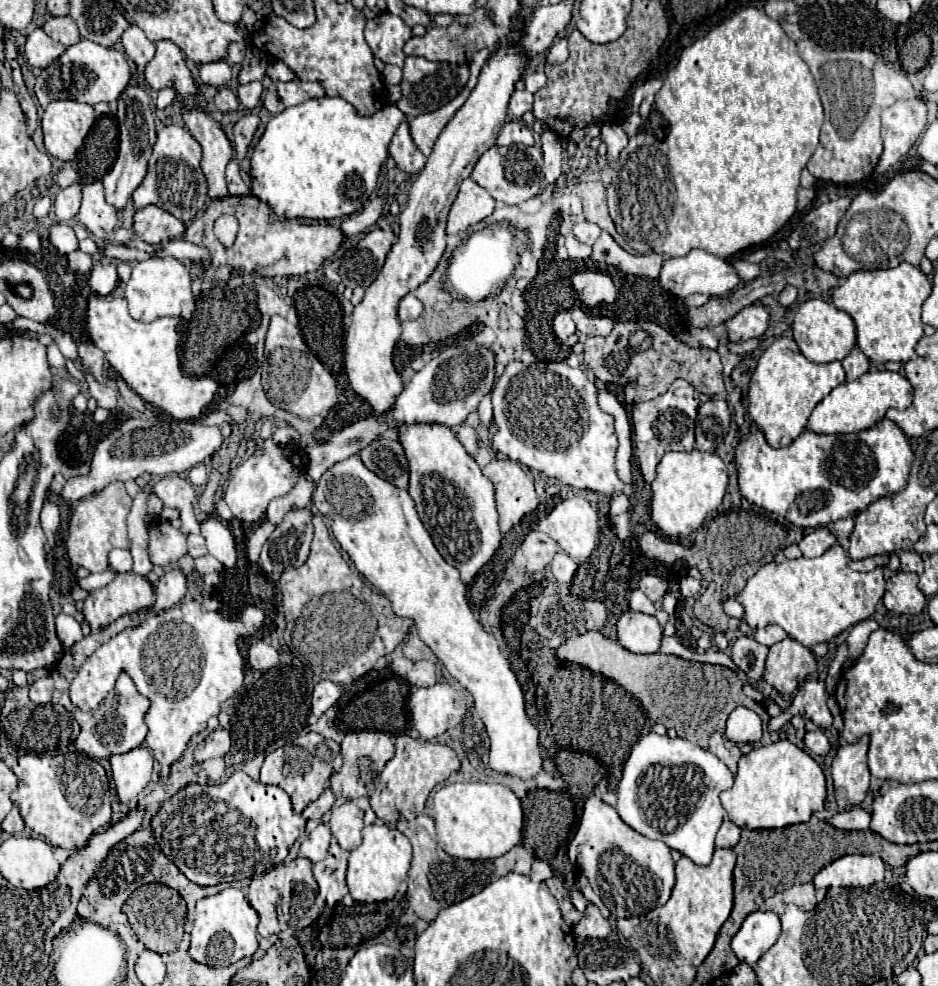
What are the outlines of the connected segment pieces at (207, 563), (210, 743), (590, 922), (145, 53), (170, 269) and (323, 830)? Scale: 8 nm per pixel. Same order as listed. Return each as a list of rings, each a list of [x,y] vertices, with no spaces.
[[[206,554],[206,556],[202,556],[202,558],[196,558],[194,564],[196,564],[196,570],[198,570],[200,574],[222,572],[222,570],[224,570],[224,566],[222,566],[214,556],[210,556],[210,554]]]
[[[218,728],[196,746],[194,760],[204,762],[204,760],[210,760],[210,758],[220,758],[230,750],[230,747],[230,732],[224,728]]]
[[[588,904],[584,918],[574,926],[574,936],[578,942],[584,942],[588,938],[606,938],[610,930],[610,922],[602,918],[600,910],[594,904]]]
[[[130,26],[124,32],[122,46],[124,46],[128,58],[132,58],[136,62],[138,70],[142,70],[154,58],[154,44],[146,38],[146,34],[138,26]]]
[[[148,258],[136,262],[124,292],[132,318],[138,322],[152,322],[162,316],[180,316],[184,304],[192,302],[190,282],[190,268],[176,258]]]
[[[320,824],[314,832],[310,832],[302,844],[300,844],[300,856],[312,860],[312,862],[320,862],[320,858],[324,858],[324,854],[328,854],[328,844],[330,844],[330,828],[326,824]]]

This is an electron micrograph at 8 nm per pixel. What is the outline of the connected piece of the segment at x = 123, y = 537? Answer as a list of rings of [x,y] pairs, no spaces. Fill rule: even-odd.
[[[112,482],[92,498],[78,502],[70,518],[70,534],[66,540],[68,558],[74,566],[88,568],[90,572],[104,572],[108,564],[108,552],[114,548],[128,548],[126,516],[130,512],[132,498],[128,496],[122,482]]]

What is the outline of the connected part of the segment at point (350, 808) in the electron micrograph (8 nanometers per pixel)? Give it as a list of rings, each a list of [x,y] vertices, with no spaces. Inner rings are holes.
[[[346,802],[332,810],[330,828],[332,836],[338,840],[338,844],[344,850],[354,850],[362,842],[362,828],[364,828],[364,812],[354,804]]]

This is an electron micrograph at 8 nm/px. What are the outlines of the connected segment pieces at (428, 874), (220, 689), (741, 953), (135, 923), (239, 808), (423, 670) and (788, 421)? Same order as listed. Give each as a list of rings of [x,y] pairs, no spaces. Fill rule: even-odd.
[[[420,814],[414,820],[398,822],[398,830],[408,836],[408,840],[412,842],[412,848],[414,848],[412,868],[410,868],[408,880],[406,880],[408,882],[408,902],[414,908],[414,912],[418,914],[418,918],[422,918],[426,922],[432,922],[442,908],[448,908],[464,898],[478,894],[490,882],[512,872],[516,866],[516,852],[510,852],[510,854],[496,858],[496,860],[472,862],[472,860],[452,858],[444,850],[438,850],[434,820],[428,814]]]
[[[198,600],[182,602],[174,608],[160,612],[158,616],[148,618],[144,624],[136,628],[126,628],[124,632],[116,634],[110,642],[102,644],[78,670],[70,686],[70,698],[78,708],[94,710],[112,690],[112,684],[116,682],[120,668],[126,670],[132,676],[134,684],[138,686],[140,694],[144,694],[152,702],[146,714],[148,724],[146,746],[152,750],[154,758],[162,766],[170,766],[182,756],[190,738],[206,730],[208,718],[220,714],[220,704],[240,690],[244,680],[244,658],[240,654],[238,640],[258,632],[262,624],[264,624],[264,612],[252,604],[244,608],[243,614],[238,619],[233,620],[222,618],[218,612],[204,612]]]
[[[752,912],[738,934],[732,938],[732,950],[740,962],[756,966],[762,954],[778,940],[780,918],[774,912]]]
[[[146,884],[138,888],[122,906],[122,912],[128,916],[132,930],[136,932],[138,940],[148,948],[158,954],[164,952],[174,952],[180,946],[182,934],[184,934],[184,924],[186,924],[186,902],[182,896],[164,886],[164,884]]]
[[[234,772],[220,786],[186,786],[176,796],[172,796],[152,820],[154,836],[162,852],[172,856],[174,864],[186,874],[186,878],[200,886],[252,878],[266,872],[274,864],[280,864],[288,856],[288,850],[298,840],[298,836],[304,834],[304,826],[306,822],[292,810],[290,796],[282,788],[254,782],[244,772]]]
[[[420,660],[414,664],[414,668],[408,672],[408,682],[418,686],[418,688],[428,688],[428,686],[434,686],[438,682],[436,678],[436,668],[432,662],[428,660]]]
[[[776,338],[758,358],[758,366],[748,388],[748,418],[762,430],[772,448],[788,446],[806,428],[814,406],[844,382],[840,362],[814,364],[804,358],[792,338]]]

